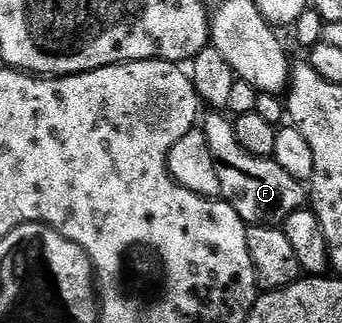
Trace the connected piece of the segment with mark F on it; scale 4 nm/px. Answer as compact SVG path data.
M211 114L205 120L202 121L201 130L209 142L209 154L213 154L213 162L217 166L222 199L231 205L231 211L236 212L244 224L253 228L274 228L308 203L309 192L304 181L293 178L293 174L285 174L273 158L253 156L244 150L235 141L235 127L226 115Z

